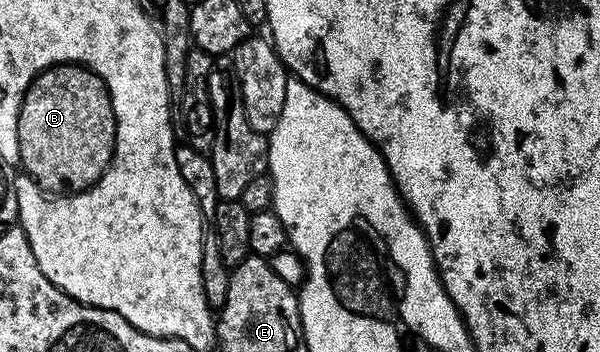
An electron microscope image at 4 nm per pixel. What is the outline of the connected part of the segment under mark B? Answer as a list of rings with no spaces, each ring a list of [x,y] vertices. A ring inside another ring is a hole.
[[[75,62],[42,71],[24,93],[18,116],[18,152],[19,165],[28,173],[25,175],[49,195],[79,194],[93,186],[107,172],[116,153],[116,117],[104,81],[87,66],[78,66]]]

